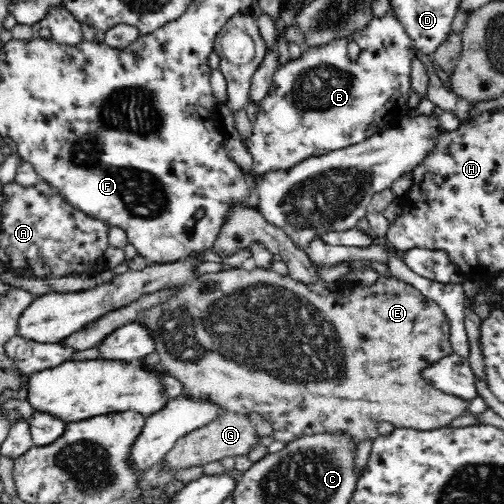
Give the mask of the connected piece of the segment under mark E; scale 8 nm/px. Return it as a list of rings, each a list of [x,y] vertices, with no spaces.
[[[256,267],[252,270],[230,268],[218,272],[200,274],[189,286],[178,287],[178,290],[158,304],[140,310],[132,321],[144,323],[154,339],[154,350],[161,356],[159,366],[164,366],[171,377],[177,378],[183,384],[183,396],[195,400],[208,400],[222,406],[226,411],[258,412],[268,418],[274,426],[274,440],[292,443],[307,435],[319,433],[346,433],[355,444],[364,438],[378,439],[381,435],[376,430],[376,422],[386,420],[399,429],[438,430],[452,425],[452,422],[461,416],[470,414],[468,406],[470,400],[453,394],[446,394],[434,388],[421,375],[422,368],[434,364],[440,358],[454,353],[450,344],[450,321],[439,304],[428,300],[415,286],[402,282],[392,276],[379,275],[370,286],[348,288],[338,280],[338,300],[332,292],[332,284],[326,281],[316,284],[305,284],[294,281],[288,274],[282,275],[266,268]]]

